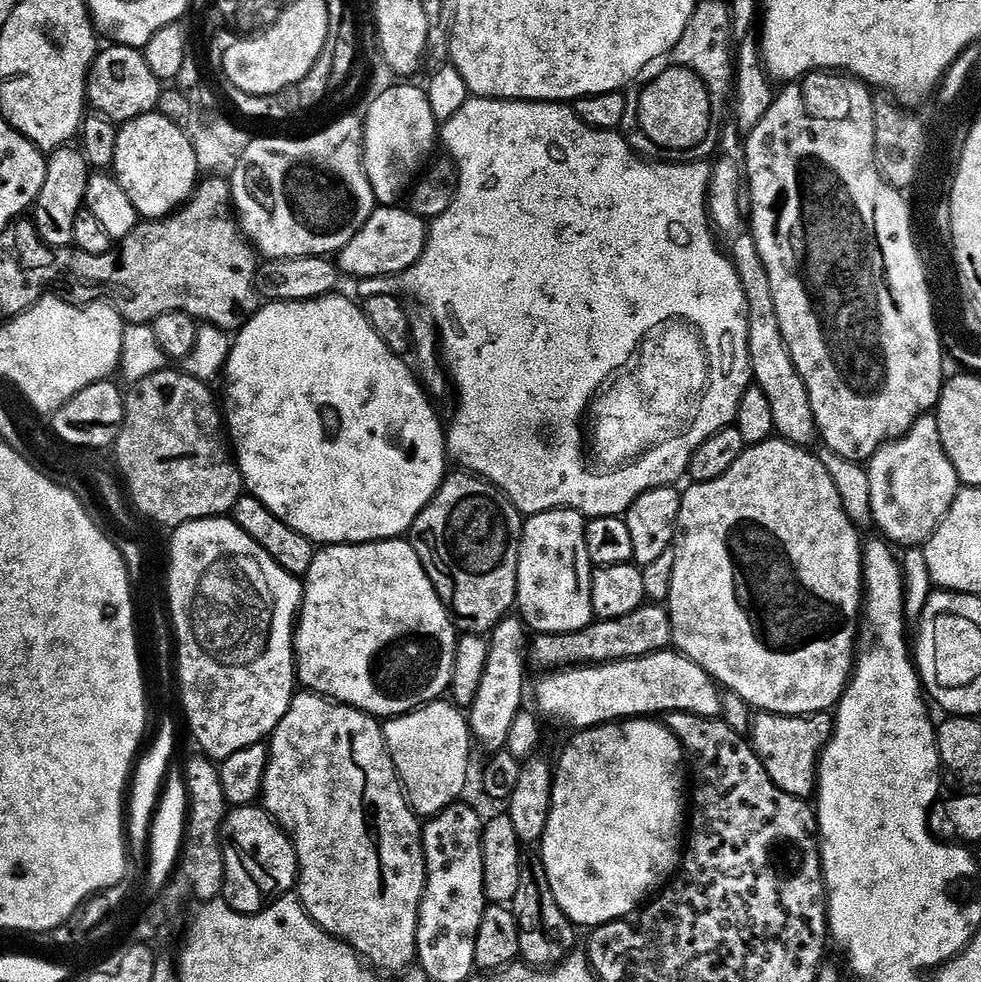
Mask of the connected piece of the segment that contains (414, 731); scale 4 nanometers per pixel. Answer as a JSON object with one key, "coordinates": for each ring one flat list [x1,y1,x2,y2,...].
{"coordinates":[[444,698,434,700,404,716,385,719,382,727,396,775,400,777,413,812,431,818,463,797,460,795,468,784,474,735,469,727,469,717,457,705]]}

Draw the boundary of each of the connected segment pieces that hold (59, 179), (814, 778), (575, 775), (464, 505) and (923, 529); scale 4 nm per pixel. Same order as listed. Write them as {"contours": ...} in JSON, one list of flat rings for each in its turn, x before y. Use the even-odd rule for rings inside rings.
{"contours":[[[65,146,55,149,48,157,46,182,41,184,39,198,33,211,34,225,44,243,51,248,69,247,74,234,74,222,83,211,84,198,92,175,84,154,75,147]],[[760,712,752,724,750,743,756,757,766,766,766,774,786,794,808,798,818,787,820,755,832,738,834,720,828,712,815,712,813,716,783,716,773,712]],[[629,718,623,722,600,724,597,728,577,731,576,737,565,746,564,753,560,756,560,768,558,764,555,769,552,781,552,808,542,841,545,876,543,879,548,889,554,894,558,906,562,906,562,910,568,915,573,925,581,929,584,927,588,928,587,930,595,930,602,924,631,917,649,897,659,893,675,877,682,863,682,849,686,844,686,784,684,788,686,753,676,735,668,729,667,723,660,721,659,724,658,721,659,719,656,718]],[[456,470,445,475,436,497,422,510,412,523,410,542,427,568,430,582,454,617,454,623,464,634,491,634,499,623,517,607,518,554,520,553,520,529,522,514,507,496,487,480,473,476,471,472]],[[921,418,899,440,883,444,867,461,870,502,875,527,880,527,893,545,923,546,948,517,962,485,946,450,934,418]]]}

